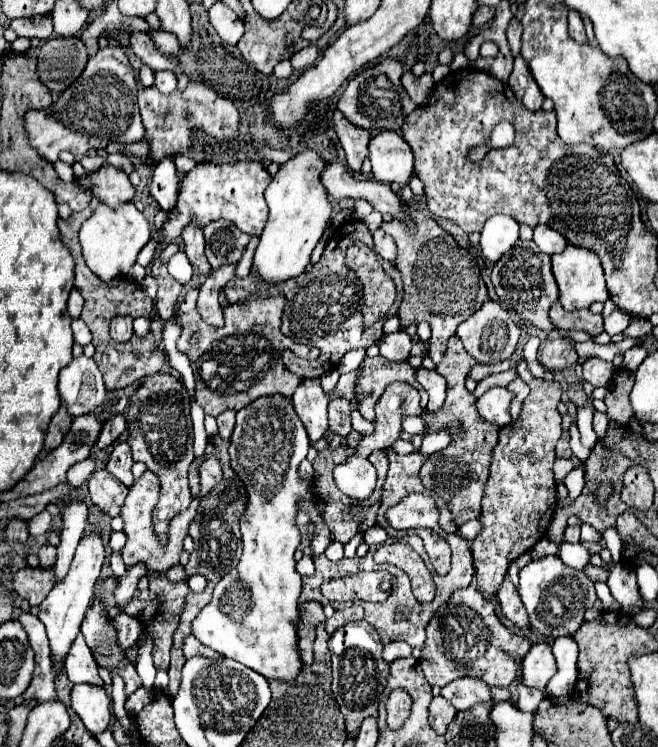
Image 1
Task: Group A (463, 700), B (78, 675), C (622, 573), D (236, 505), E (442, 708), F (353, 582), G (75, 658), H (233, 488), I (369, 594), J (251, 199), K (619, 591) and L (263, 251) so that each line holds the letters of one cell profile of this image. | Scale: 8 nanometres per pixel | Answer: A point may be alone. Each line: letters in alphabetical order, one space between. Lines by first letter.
A
B G
C K
D H
E
F I
J
L

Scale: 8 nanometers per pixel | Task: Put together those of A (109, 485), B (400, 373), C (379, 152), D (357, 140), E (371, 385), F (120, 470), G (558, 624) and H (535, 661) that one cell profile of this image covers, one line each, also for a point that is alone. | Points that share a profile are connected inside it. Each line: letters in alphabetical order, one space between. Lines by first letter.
A
B E
C
D
F
G
H

